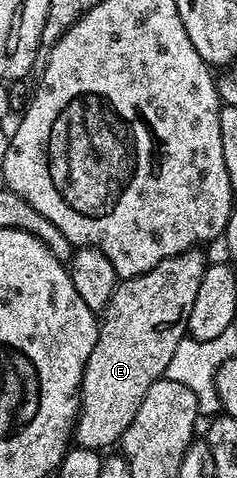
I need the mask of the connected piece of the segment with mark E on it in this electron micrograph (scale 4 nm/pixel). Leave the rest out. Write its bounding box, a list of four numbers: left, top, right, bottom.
[72,248,208,452]

